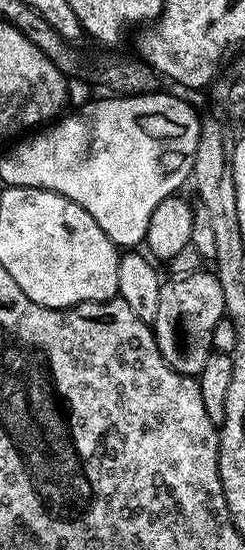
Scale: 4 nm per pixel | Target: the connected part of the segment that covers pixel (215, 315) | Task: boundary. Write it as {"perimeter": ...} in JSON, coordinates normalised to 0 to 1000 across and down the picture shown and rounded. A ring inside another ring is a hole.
{"perimeter":[[[820,493],[673,509],[645,545],[641,576],[616,589],[661,653],[678,653],[678,660],[710,675],[759,685],[800,685],[824,667],[841,667],[841,653],[873,640],[873,595],[910,575],[910,529],[878,495]]]}

